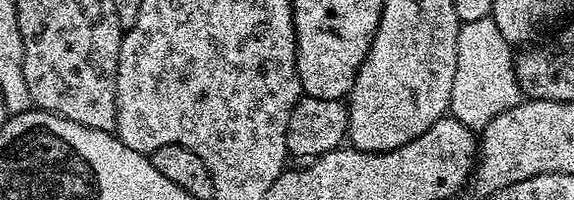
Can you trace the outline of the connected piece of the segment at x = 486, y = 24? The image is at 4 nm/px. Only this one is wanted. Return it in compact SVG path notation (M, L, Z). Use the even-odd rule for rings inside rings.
M489 16L463 23L456 32L456 71L452 106L464 106L463 117L469 123L478 121L477 123L483 124L514 108L521 101L520 85L514 67L514 50L503 38L494 18Z

